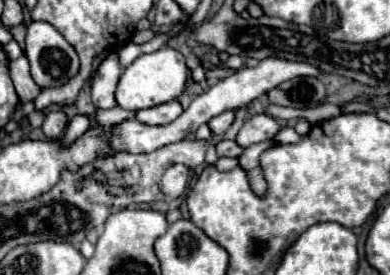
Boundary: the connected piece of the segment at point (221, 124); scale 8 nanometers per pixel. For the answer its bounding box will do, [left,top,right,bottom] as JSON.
[208,110,236,134]

